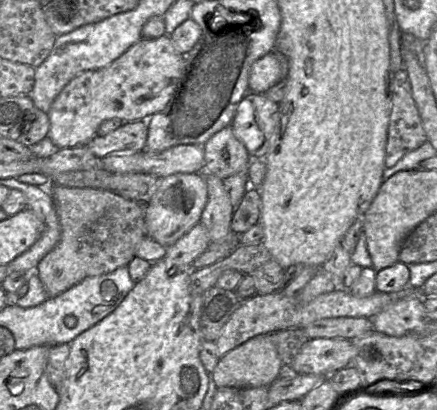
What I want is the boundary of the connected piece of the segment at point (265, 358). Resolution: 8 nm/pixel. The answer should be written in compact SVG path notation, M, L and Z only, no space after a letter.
M270 333L254 336L222 356L212 372L217 387L254 388L271 385L279 377L282 361Z

